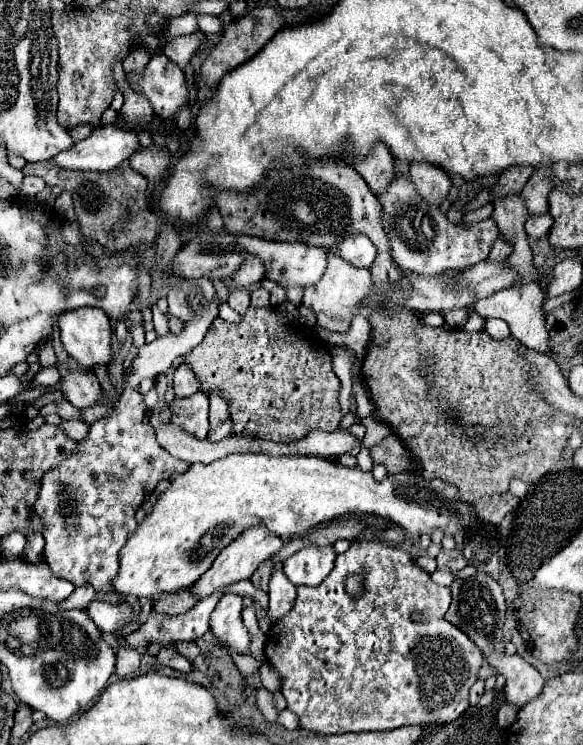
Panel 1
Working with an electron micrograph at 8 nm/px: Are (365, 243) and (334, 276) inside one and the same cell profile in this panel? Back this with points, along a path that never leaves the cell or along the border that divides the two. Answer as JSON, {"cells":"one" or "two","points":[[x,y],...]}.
{"cells":"two","points":[[337,250],[338,254],[345,261],[348,261],[351,265],[370,270]]}

